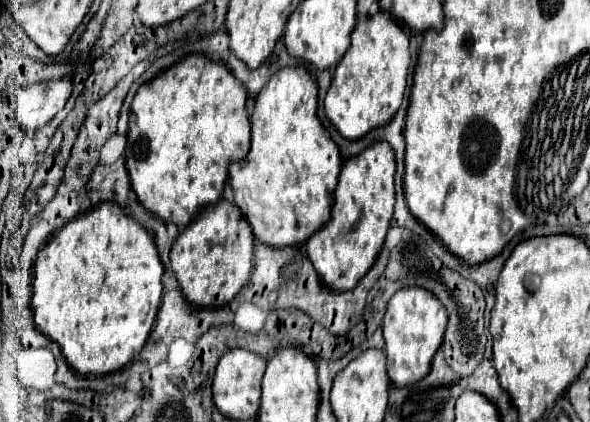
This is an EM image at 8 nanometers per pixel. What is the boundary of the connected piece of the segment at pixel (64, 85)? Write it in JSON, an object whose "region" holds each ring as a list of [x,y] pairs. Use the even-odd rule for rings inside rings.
{"region":[[[72,78],[40,82],[28,86],[16,96],[16,118],[22,130],[38,130],[46,126],[66,104],[72,92]]]}

